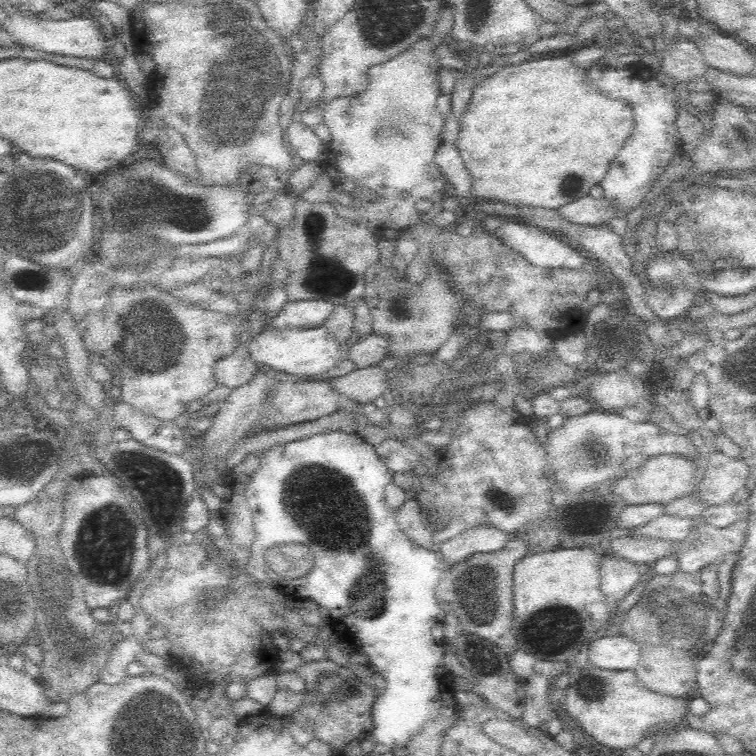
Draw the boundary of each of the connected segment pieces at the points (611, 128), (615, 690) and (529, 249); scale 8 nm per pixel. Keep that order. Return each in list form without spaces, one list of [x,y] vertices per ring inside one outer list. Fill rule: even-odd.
[[[566,56],[560,58],[534,58],[534,60],[526,60],[522,64],[512,64],[506,68],[500,68],[494,76],[484,78],[482,82],[478,82],[474,86],[474,94],[470,100],[468,110],[460,116],[460,136],[456,140],[456,148],[462,154],[464,166],[470,174],[472,180],[472,196],[478,198],[488,198],[504,208],[522,208],[522,206],[530,206],[530,208],[562,208],[566,204],[570,204],[572,200],[578,200],[586,194],[590,194],[592,186],[602,184],[602,180],[606,178],[606,170],[610,166],[610,162],[614,160],[614,156],[618,154],[618,150],[622,148],[622,144],[626,142],[626,138],[630,136],[632,128],[634,128],[634,110],[622,102],[622,100],[610,100],[608,96],[604,96],[598,88],[590,86],[590,82],[586,82],[584,74],[586,70],[580,70],[576,64],[572,64]]]
[[[590,668],[586,676],[574,676],[572,684],[566,688],[566,700],[554,702],[556,706],[564,708],[584,732],[594,736],[600,744],[628,750],[636,754],[636,744],[642,742],[646,734],[654,734],[658,730],[666,730],[672,726],[680,726],[690,718],[690,706],[686,706],[684,698],[674,698],[668,694],[658,694],[648,688],[636,678],[632,670],[602,670]],[[586,678],[586,694],[582,694],[582,680]]]
[[[502,222],[498,230],[494,230],[500,240],[520,252],[530,264],[544,268],[578,268],[586,260],[586,254],[566,246],[562,240],[556,240],[548,232],[542,232],[534,226],[520,226],[518,222]]]

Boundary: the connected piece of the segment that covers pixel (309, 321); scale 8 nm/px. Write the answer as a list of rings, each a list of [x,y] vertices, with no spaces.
[[[304,298],[304,300],[286,300],[280,308],[278,316],[268,322],[274,324],[276,330],[290,328],[318,328],[324,326],[324,320],[334,312],[334,304],[324,298]]]

